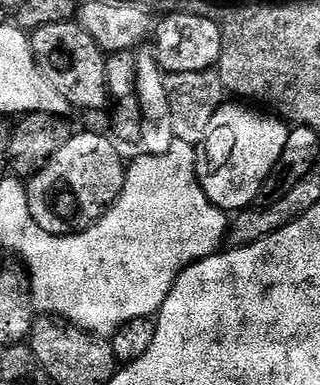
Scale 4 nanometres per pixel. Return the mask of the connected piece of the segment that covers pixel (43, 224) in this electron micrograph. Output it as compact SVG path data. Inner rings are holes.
M76 132L67 140L65 147L49 159L47 166L26 182L29 211L43 231L55 237L82 233L119 198L125 183L125 161L115 150L116 142L107 137L99 133Z

